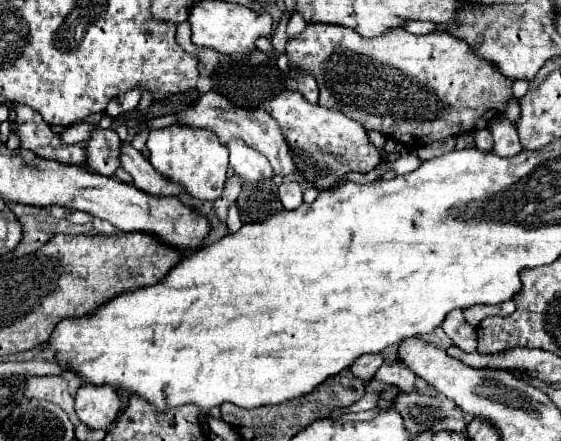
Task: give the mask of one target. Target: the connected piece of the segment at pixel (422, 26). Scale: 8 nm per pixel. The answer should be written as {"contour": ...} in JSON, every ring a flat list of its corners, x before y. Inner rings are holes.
{"contour":[[412,21,412,23,404,23,404,29,408,29,410,33,416,33,416,35,426,35,426,33,432,33,436,29,436,25,428,23,428,21]]}

